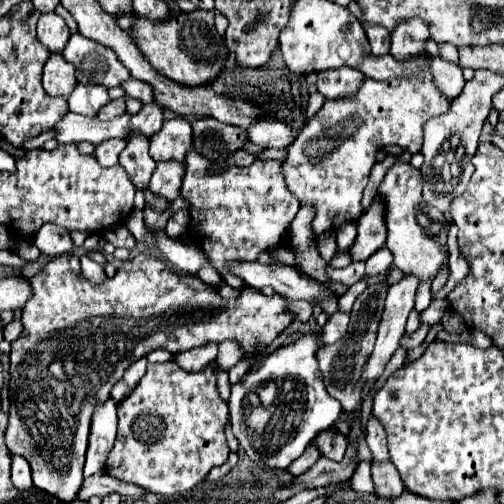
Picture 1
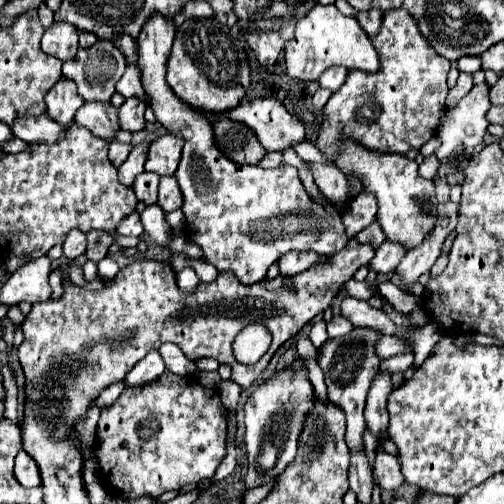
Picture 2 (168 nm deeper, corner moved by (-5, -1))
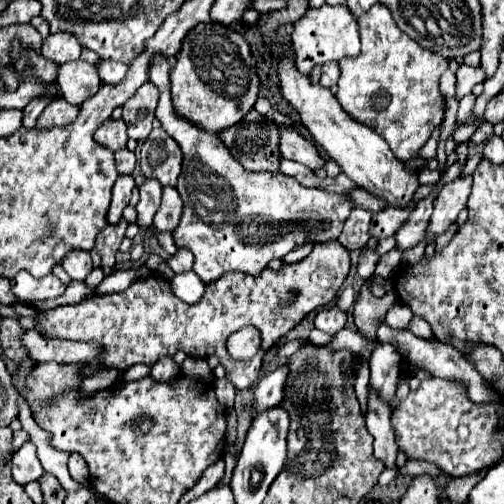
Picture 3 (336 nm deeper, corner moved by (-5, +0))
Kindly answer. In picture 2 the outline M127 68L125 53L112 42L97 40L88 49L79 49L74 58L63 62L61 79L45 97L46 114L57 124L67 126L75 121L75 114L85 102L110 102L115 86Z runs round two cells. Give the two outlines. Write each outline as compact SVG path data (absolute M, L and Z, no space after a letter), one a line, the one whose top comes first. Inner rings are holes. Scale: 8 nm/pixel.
M97 40L92 47L79 49L74 58L63 62L61 79L74 82L78 94L85 102L108 103L126 68L125 53L121 52L115 43Z
M60 79L46 94L45 103L48 118L67 126L75 121L75 114L85 101L78 94L74 82Z

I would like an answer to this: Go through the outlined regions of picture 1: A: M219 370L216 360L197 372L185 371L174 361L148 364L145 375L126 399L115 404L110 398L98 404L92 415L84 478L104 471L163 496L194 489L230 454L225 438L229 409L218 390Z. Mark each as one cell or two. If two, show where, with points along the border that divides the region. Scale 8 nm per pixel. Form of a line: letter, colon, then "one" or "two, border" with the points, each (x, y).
A: two, border (117, 404), (116, 437), (105, 459), (104, 470)

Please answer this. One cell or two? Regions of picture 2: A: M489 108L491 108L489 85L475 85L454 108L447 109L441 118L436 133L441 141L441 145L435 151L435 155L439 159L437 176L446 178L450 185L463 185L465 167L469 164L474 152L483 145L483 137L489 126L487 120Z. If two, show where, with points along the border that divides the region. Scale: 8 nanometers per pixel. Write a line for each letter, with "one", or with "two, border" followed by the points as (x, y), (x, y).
A: one

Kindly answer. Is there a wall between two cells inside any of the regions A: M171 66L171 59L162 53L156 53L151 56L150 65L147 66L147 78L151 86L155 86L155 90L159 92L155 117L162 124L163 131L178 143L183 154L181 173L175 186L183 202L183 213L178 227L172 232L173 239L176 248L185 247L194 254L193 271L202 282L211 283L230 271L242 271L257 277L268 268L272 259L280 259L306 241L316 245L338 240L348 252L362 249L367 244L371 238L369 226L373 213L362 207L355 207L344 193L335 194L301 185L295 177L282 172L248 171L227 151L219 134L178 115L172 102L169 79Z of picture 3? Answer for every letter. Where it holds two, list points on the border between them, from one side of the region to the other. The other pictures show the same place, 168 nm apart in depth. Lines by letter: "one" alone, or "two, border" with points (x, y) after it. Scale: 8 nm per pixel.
A: two, border (354, 206), (344, 220), (341, 231), (337, 236), (338, 239)

